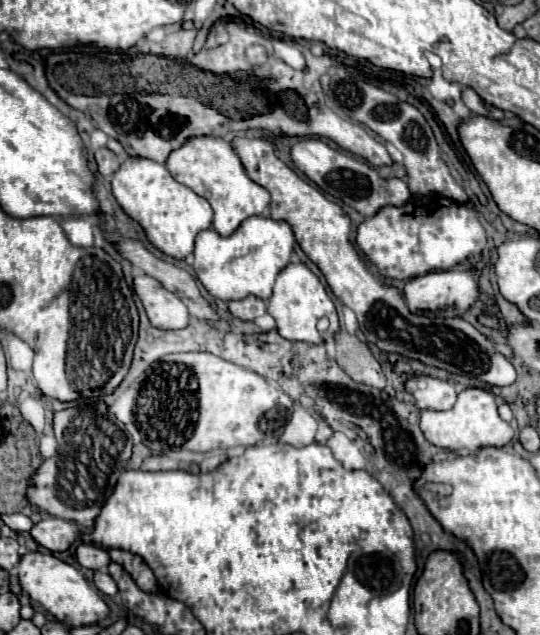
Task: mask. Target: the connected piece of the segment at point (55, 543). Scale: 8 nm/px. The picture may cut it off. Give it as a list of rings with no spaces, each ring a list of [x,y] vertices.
[[[48,518],[48,520],[40,520],[38,524],[34,524],[30,534],[40,546],[52,552],[64,552],[80,536],[80,528],[62,518]]]

